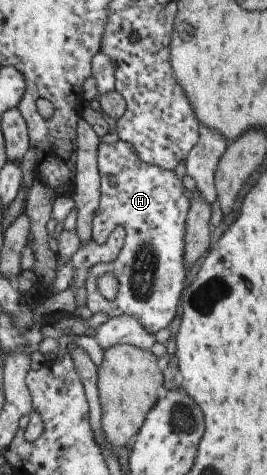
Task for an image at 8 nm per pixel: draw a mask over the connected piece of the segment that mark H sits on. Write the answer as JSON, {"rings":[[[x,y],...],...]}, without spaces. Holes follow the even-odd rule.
{"rings":[[[117,141],[113,144],[101,143],[98,153],[102,197],[93,221],[93,239],[103,244],[112,230],[120,226],[125,231],[125,242],[121,245],[121,252],[111,264],[97,265],[97,268],[93,268],[93,272],[89,272],[89,280],[86,280],[86,289],[89,290],[89,308],[95,314],[106,312],[109,318],[119,315],[132,316],[150,333],[155,334],[173,320],[177,303],[180,302],[186,270],[183,260],[184,222],[190,202],[183,195],[185,188],[182,179],[177,178],[173,171],[142,161],[131,143],[125,141]],[[106,273],[112,274],[118,282],[118,291],[113,300],[107,300],[98,285],[98,279]]]}

